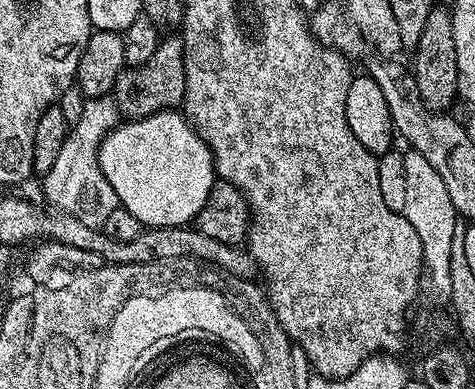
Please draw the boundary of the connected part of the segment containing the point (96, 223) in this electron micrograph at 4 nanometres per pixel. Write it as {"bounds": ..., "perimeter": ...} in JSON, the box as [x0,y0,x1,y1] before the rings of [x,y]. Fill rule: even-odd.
{"bounds":[42,95,120,229],"perimeter":[[[113,95],[91,96],[80,117],[80,122],[66,134],[64,146],[60,146],[60,154],[52,170],[44,174],[46,180],[42,188],[46,191],[47,205],[53,206],[57,211],[67,212],[72,218],[84,222],[84,226],[101,229],[104,222],[108,222],[108,214],[120,206],[116,190],[112,190],[110,183],[98,165],[98,151],[102,140],[113,132],[120,123],[118,103]],[[50,203],[50,204],[49,204]]]}

